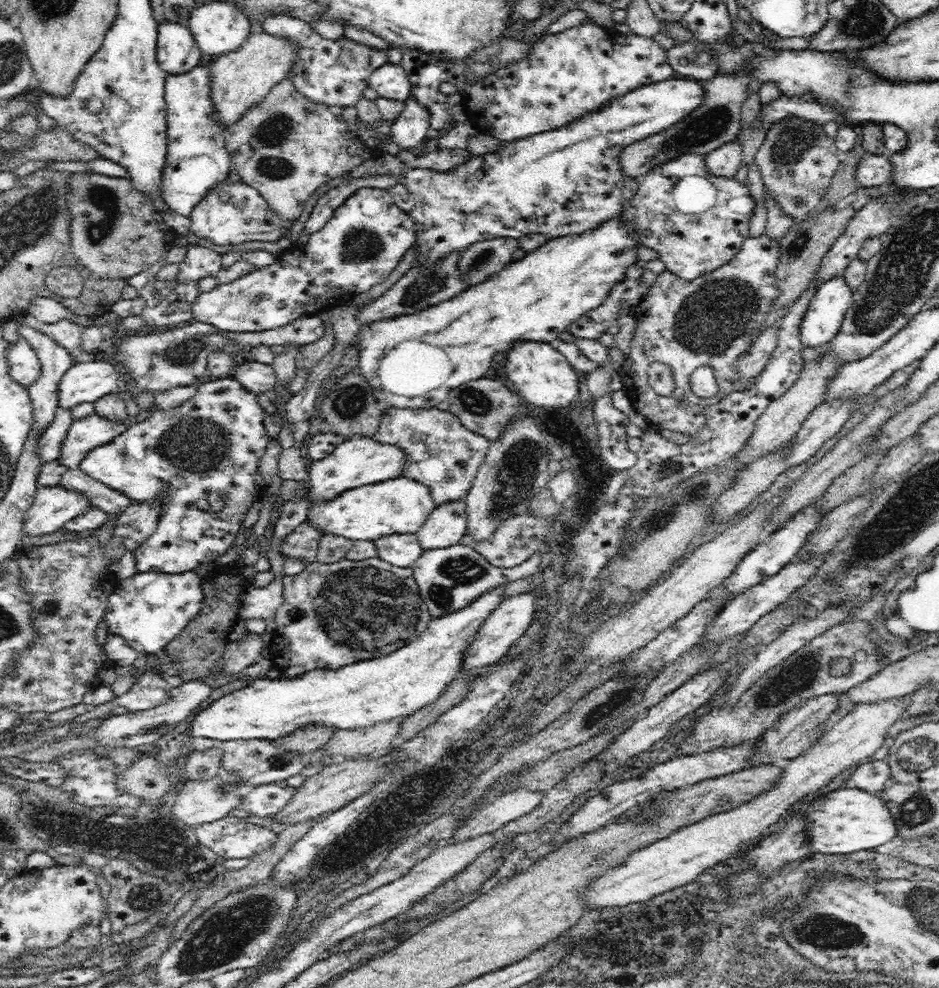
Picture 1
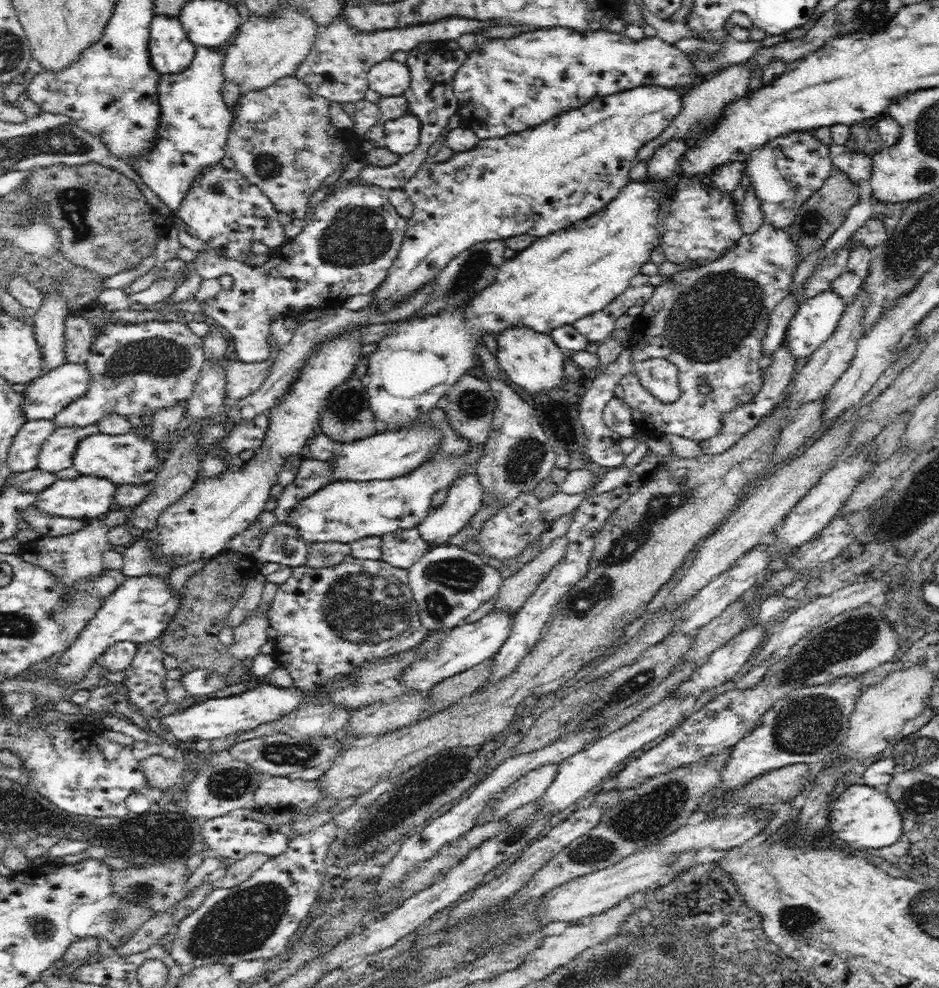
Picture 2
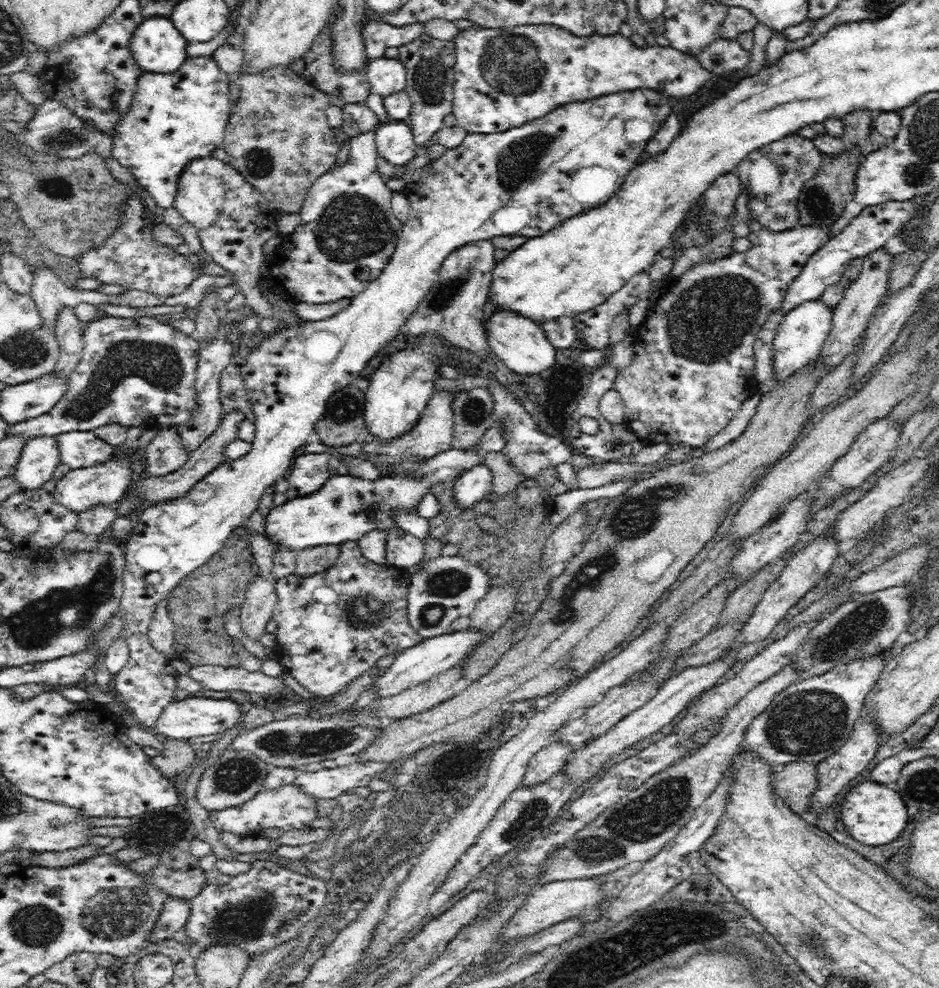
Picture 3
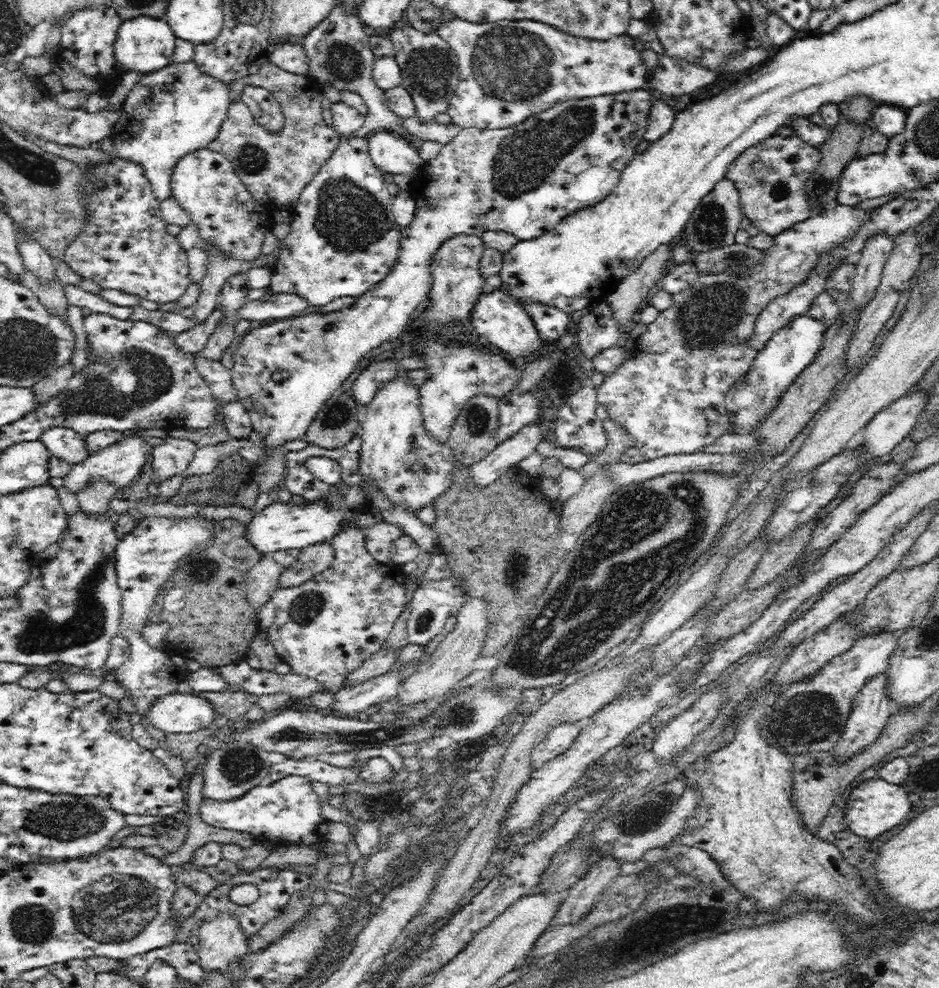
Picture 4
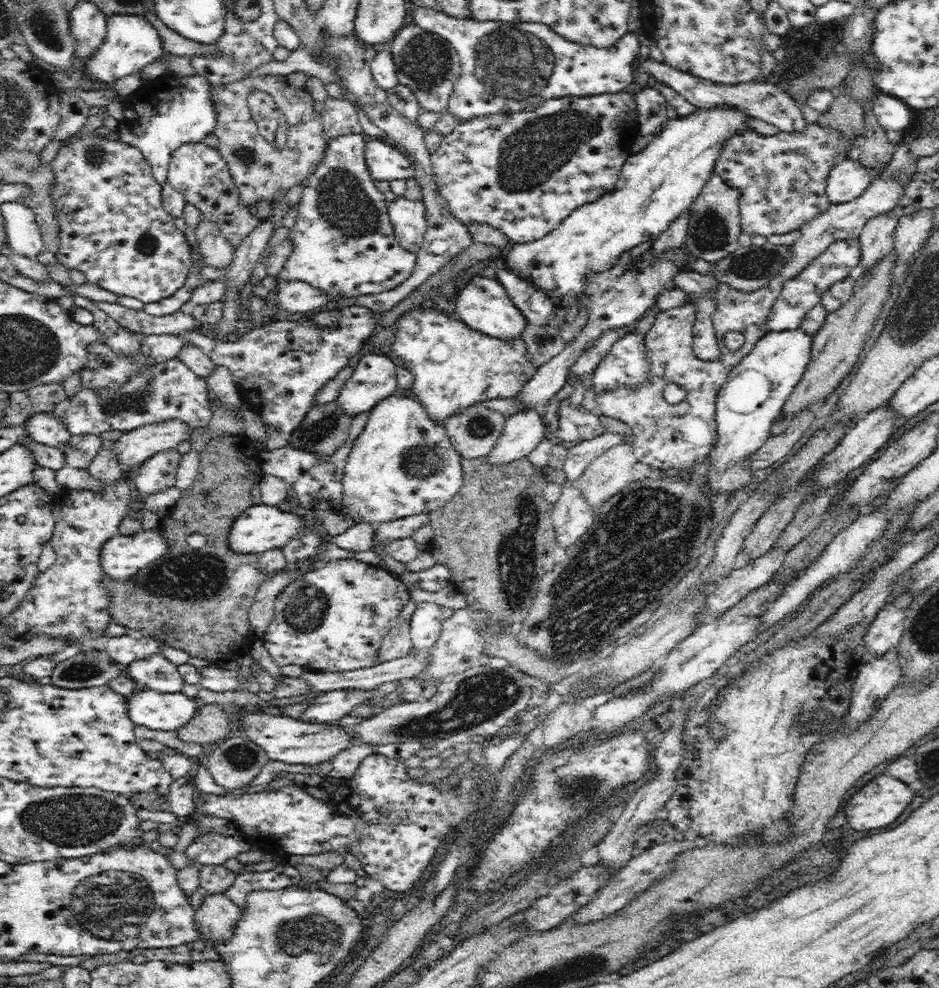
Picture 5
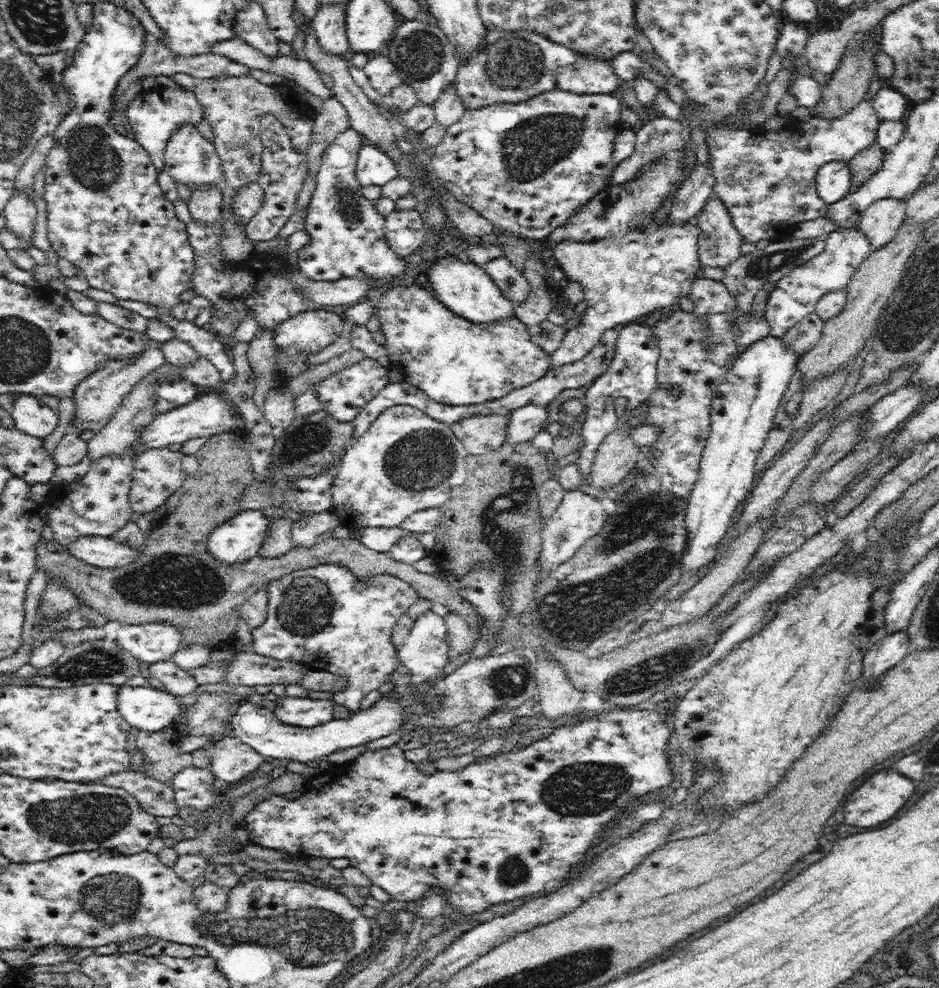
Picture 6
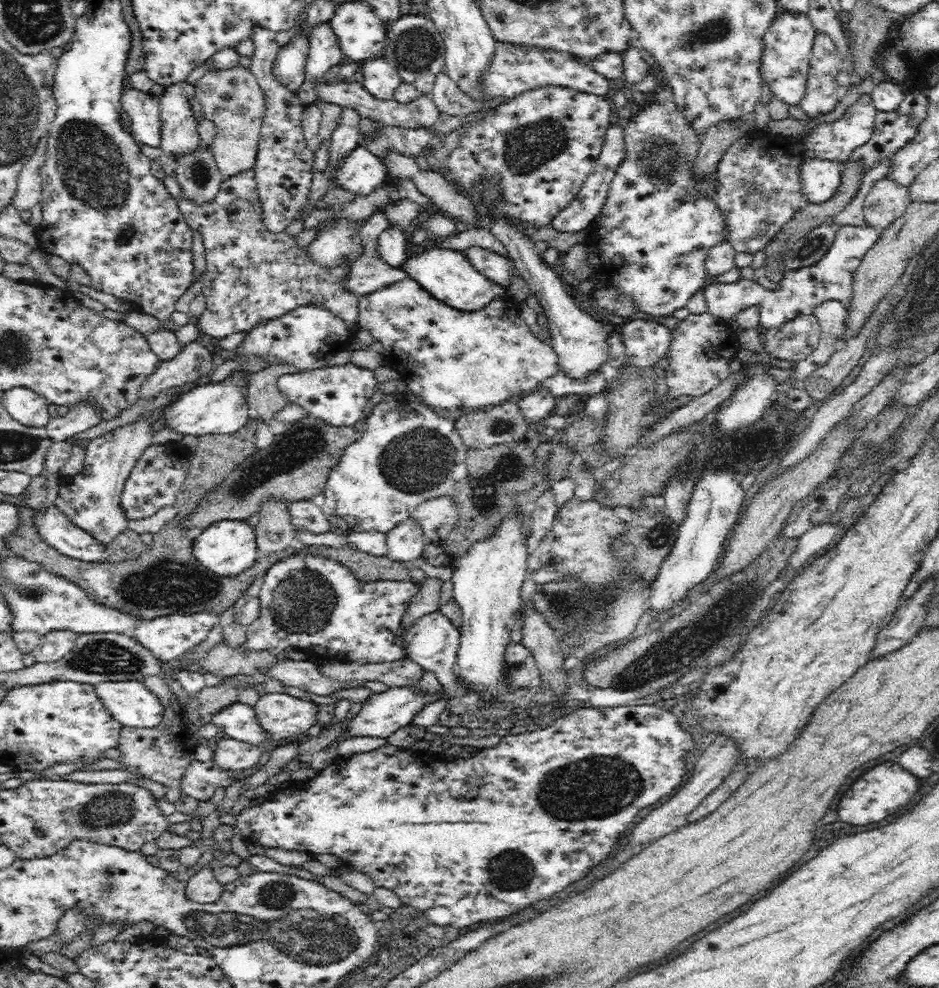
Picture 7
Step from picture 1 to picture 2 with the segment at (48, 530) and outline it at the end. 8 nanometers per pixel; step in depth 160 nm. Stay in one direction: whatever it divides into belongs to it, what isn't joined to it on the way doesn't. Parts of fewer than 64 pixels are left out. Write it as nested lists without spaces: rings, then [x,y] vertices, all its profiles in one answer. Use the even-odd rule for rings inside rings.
[[[79,473],[78,476],[56,479],[39,494],[36,503],[44,508],[46,513],[88,520],[105,516],[109,512],[112,503],[115,503],[118,487],[117,481],[110,480],[108,476]]]

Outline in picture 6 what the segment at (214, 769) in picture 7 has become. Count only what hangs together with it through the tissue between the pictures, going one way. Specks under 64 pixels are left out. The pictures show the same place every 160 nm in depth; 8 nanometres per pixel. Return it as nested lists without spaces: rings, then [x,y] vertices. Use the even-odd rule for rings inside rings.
[[[210,767],[183,768],[175,777],[173,791],[179,808],[185,805],[206,811],[215,804],[218,780]]]

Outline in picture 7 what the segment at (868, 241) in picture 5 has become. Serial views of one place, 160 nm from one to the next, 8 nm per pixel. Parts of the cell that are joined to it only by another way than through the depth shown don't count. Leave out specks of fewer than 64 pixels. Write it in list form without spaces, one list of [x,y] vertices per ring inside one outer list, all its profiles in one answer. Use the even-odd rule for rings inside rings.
[[[891,175],[874,181],[863,202],[863,213],[870,225],[885,227],[906,210],[910,188]]]

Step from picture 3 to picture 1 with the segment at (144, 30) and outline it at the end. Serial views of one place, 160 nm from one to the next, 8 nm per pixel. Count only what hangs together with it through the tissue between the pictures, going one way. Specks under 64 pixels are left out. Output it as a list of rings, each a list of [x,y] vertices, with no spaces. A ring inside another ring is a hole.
[[[165,19],[158,23],[157,30],[157,61],[164,72],[170,75],[190,72],[200,64],[202,52],[185,24]]]

